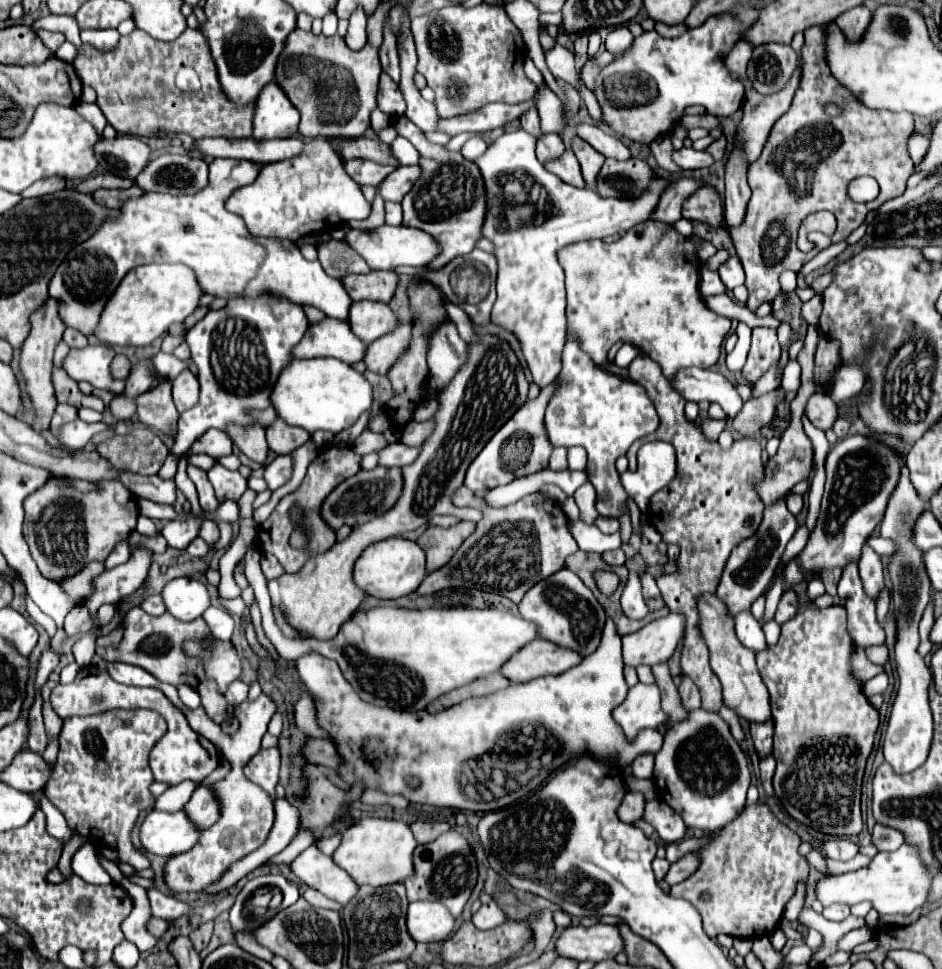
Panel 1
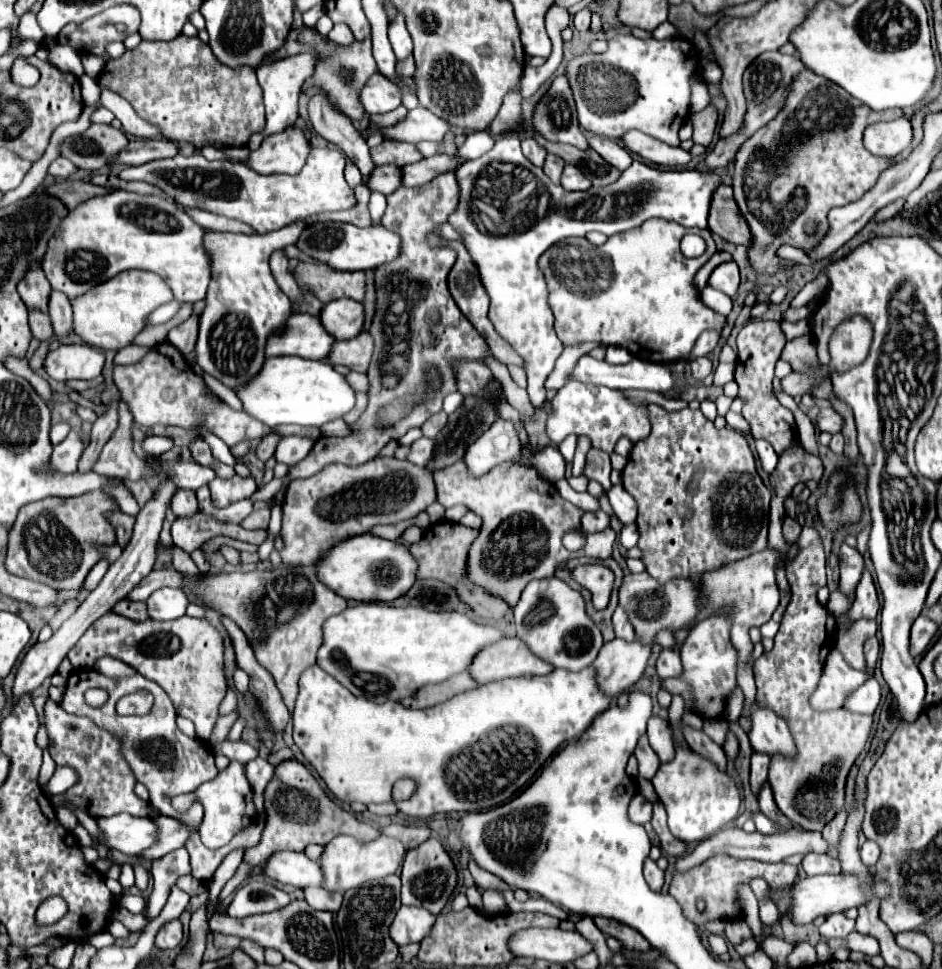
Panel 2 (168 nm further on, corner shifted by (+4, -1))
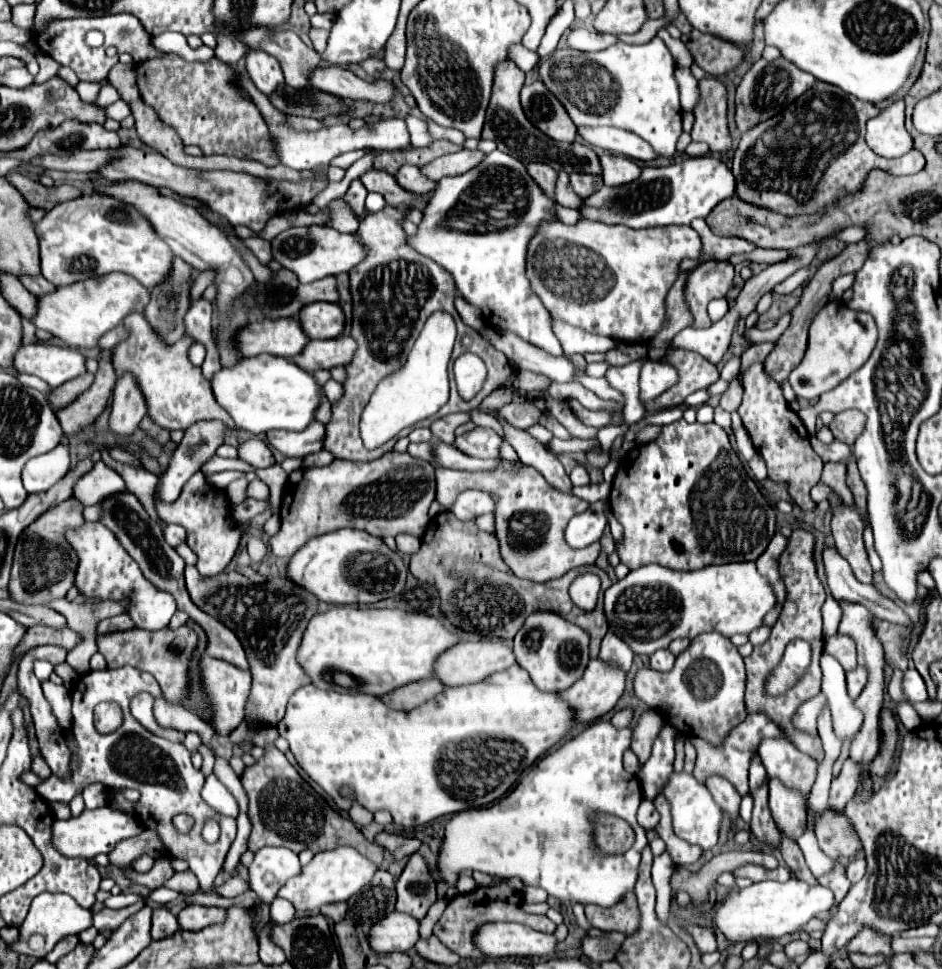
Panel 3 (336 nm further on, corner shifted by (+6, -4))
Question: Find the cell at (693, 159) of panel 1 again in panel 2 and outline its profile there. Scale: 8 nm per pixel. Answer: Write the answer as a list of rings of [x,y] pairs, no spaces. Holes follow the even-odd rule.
[[[627,131],[621,139],[629,151],[633,151],[639,157],[643,157],[645,161],[661,165],[661,167],[685,165],[691,159],[691,155],[687,151],[683,151],[681,147],[671,147],[671,145],[657,141],[641,131]]]

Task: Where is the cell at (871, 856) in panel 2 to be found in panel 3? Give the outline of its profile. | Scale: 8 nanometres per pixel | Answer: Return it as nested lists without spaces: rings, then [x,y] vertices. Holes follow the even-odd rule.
[[[853,858],[849,862],[849,866],[847,866],[847,878],[851,880],[851,884],[859,882],[865,876],[865,868],[867,868],[865,858]]]

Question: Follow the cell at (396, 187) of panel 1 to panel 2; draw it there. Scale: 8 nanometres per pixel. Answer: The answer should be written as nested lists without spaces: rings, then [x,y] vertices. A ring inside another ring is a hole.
[[[435,155],[429,159],[421,159],[419,163],[411,163],[403,167],[403,185],[405,187],[419,187],[429,183],[437,175],[445,171],[455,171],[461,163],[465,163],[459,155]]]

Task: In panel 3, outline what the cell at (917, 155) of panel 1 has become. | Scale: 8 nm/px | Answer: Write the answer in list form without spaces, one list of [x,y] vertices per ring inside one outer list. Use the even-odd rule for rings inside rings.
[[[899,100],[867,122],[865,142],[875,154],[883,158],[899,158],[911,150],[913,140],[905,130],[903,110],[905,104]]]

